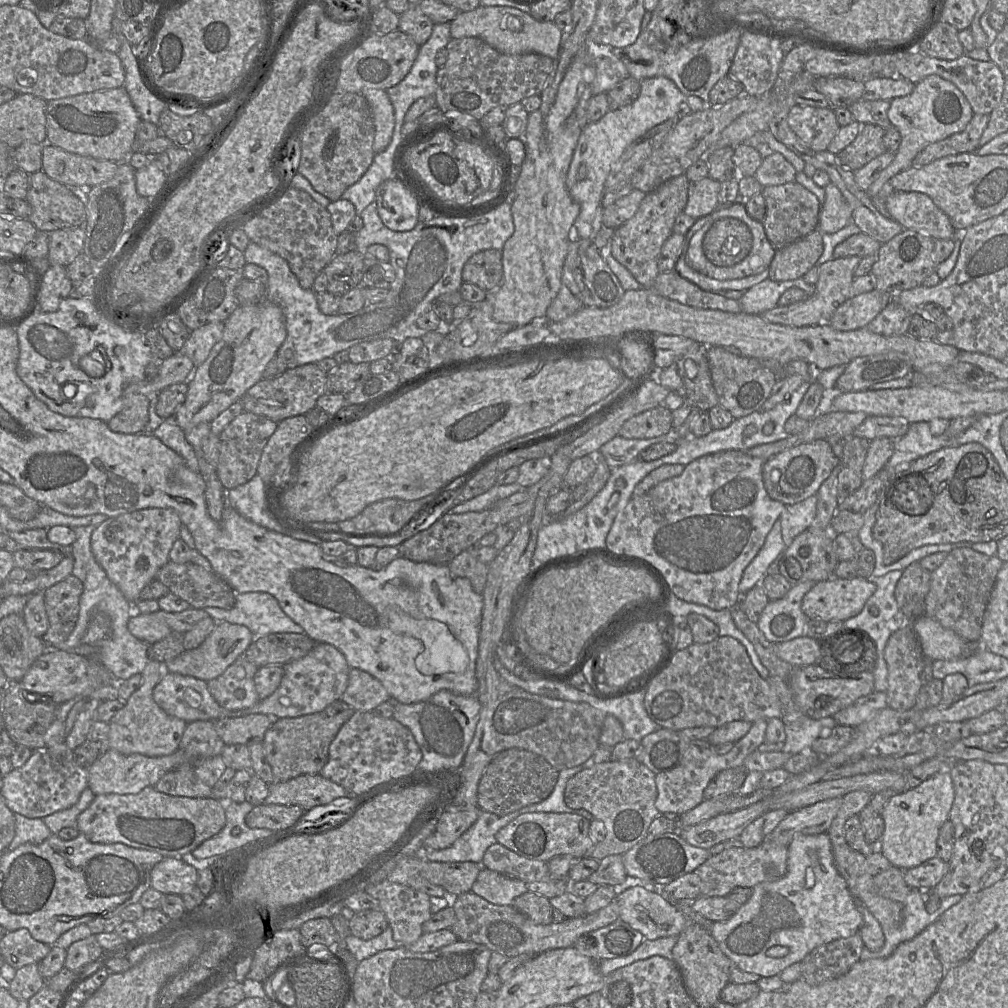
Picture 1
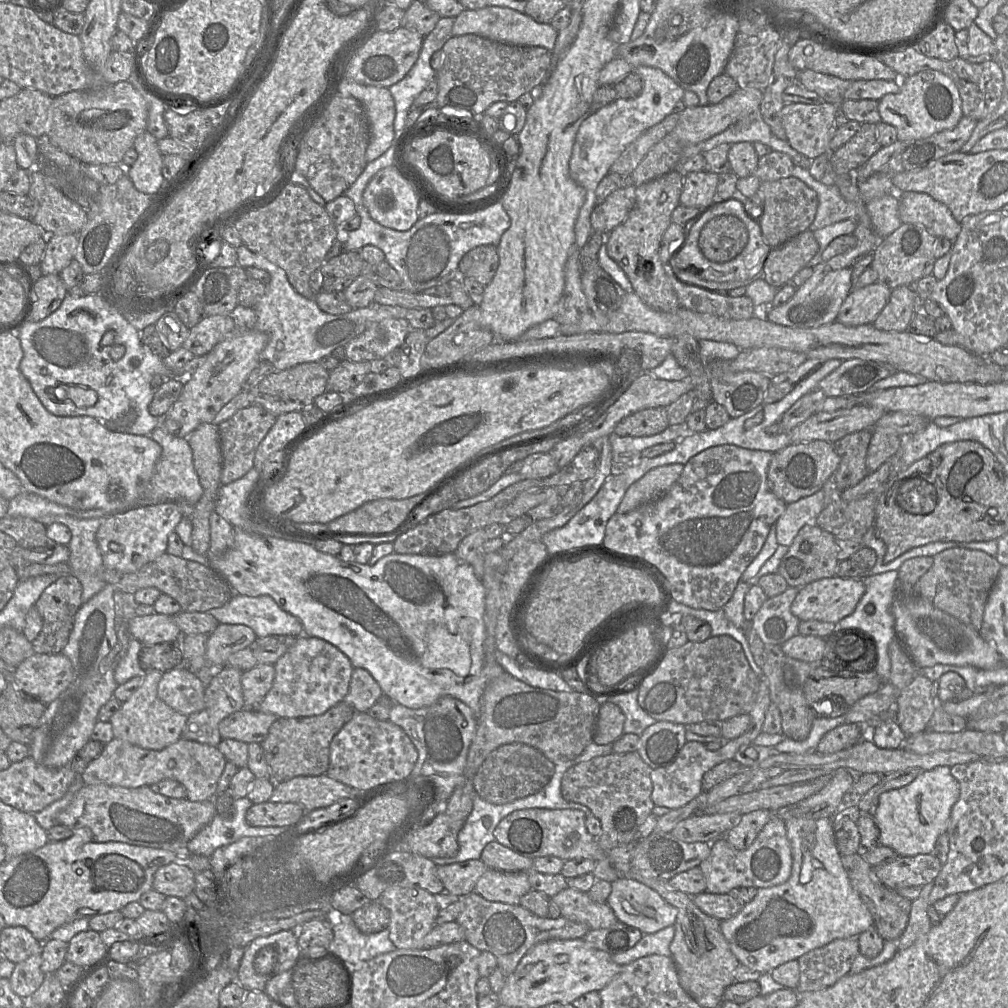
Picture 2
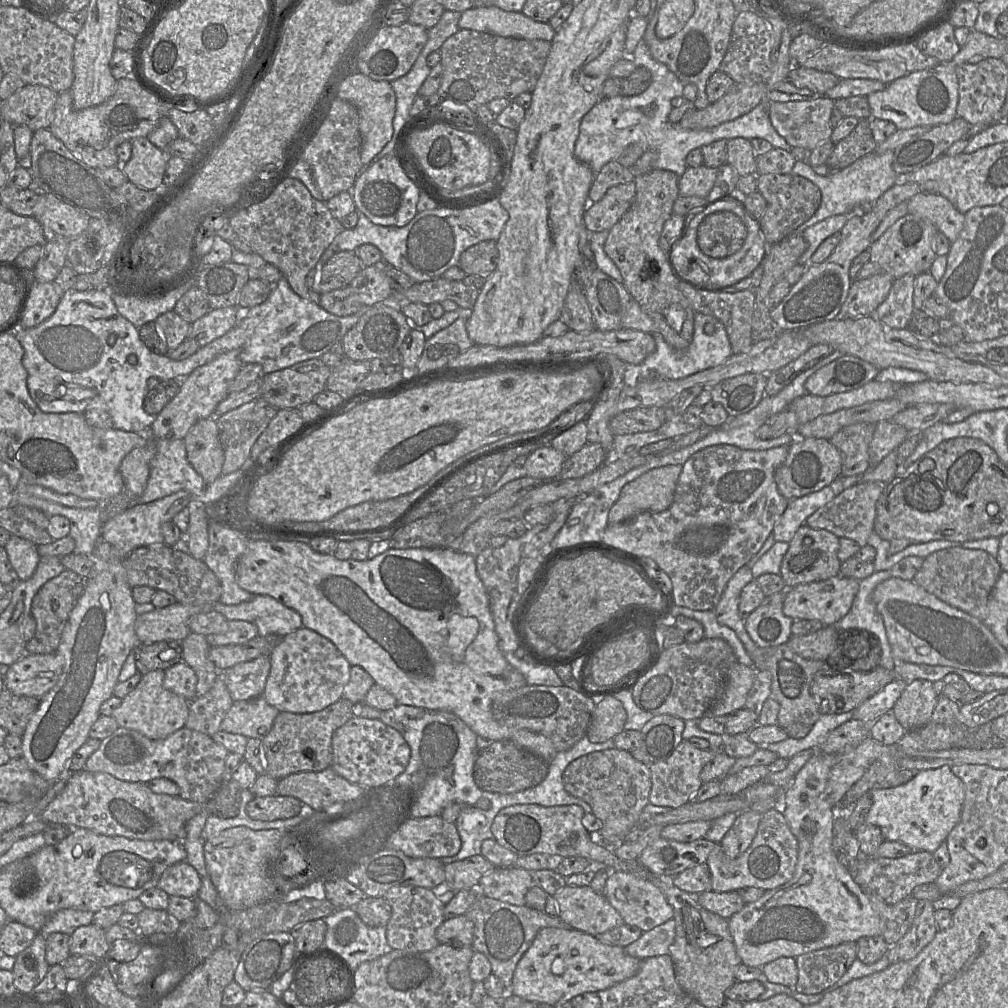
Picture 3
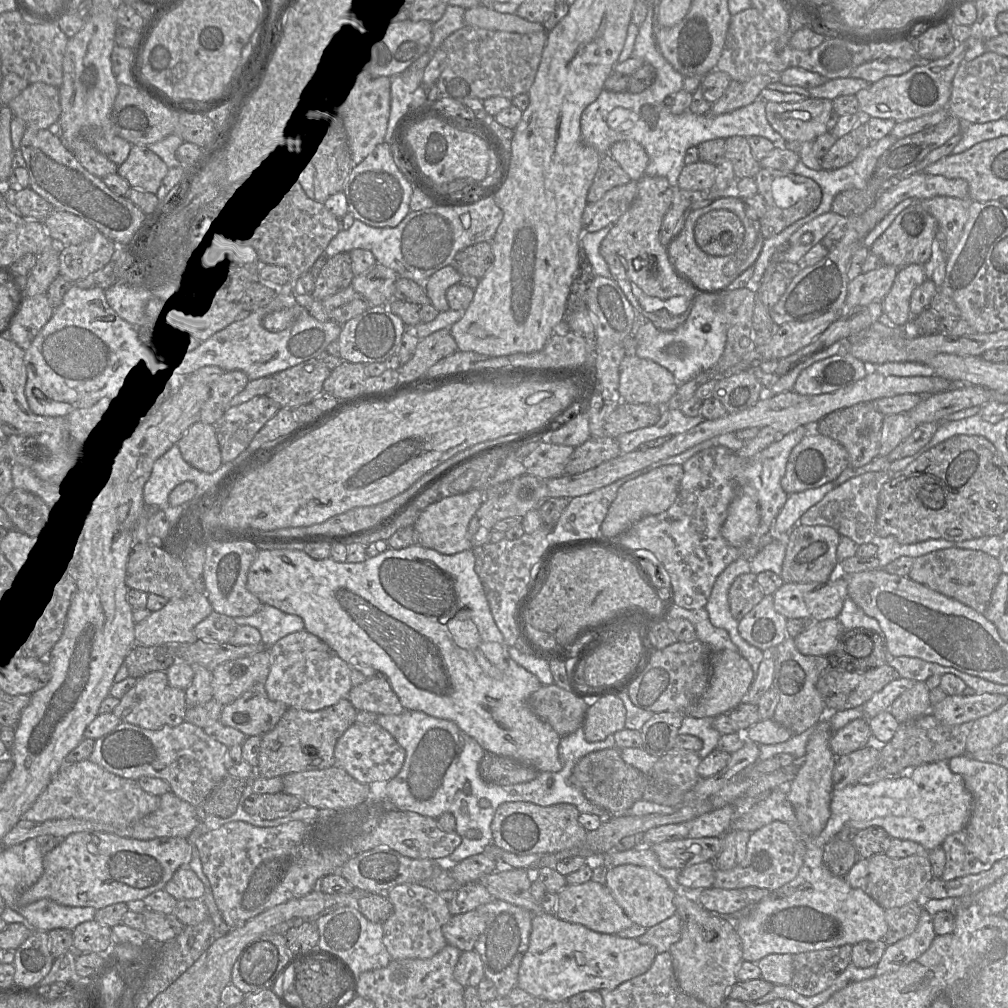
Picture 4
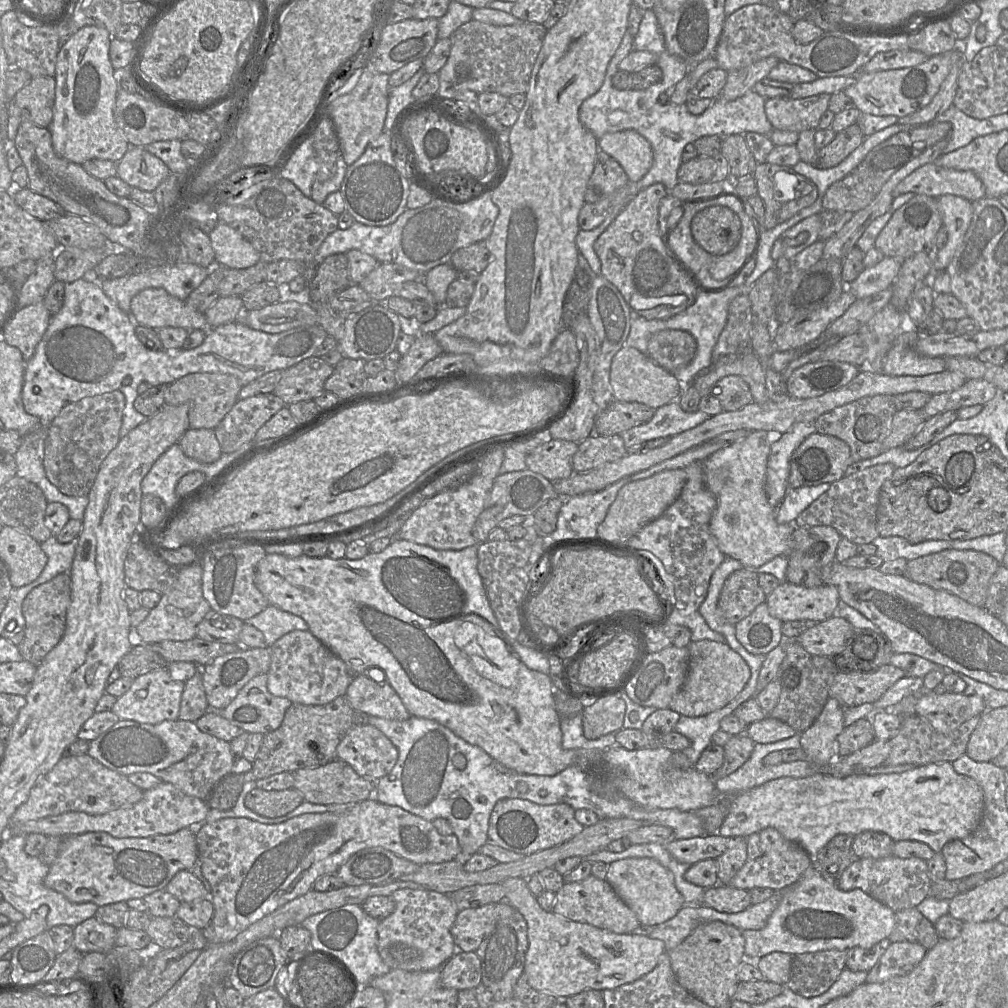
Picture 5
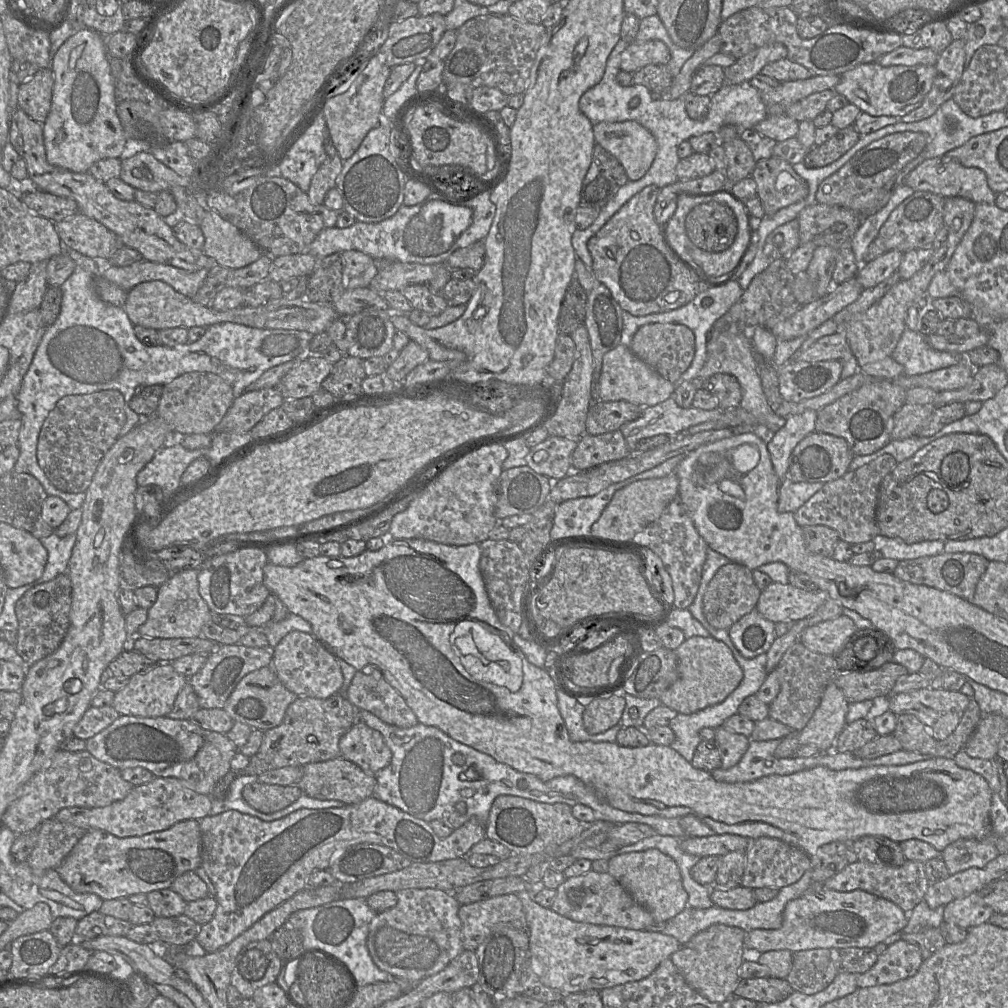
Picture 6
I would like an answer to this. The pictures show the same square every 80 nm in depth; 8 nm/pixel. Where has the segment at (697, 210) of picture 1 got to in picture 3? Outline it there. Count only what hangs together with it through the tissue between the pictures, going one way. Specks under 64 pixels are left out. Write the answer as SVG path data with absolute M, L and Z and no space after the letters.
M704 165L687 168L679 178L679 195L684 197L700 197L704 199L702 203L714 199L715 181L717 169Z

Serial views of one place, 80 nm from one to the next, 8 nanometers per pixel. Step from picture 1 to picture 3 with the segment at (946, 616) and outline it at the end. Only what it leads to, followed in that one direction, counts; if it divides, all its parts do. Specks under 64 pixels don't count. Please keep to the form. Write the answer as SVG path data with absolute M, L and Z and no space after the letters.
M949 547L925 557L912 581L945 603L984 621L990 594L1001 572L996 557L985 550Z

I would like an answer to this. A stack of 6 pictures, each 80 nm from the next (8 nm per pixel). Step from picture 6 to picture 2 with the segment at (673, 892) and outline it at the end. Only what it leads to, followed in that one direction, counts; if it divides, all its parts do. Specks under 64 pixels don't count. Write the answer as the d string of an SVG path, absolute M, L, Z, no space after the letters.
M621 877L611 885L607 904L622 923L639 929L643 934L674 926L677 909L655 890L627 877Z

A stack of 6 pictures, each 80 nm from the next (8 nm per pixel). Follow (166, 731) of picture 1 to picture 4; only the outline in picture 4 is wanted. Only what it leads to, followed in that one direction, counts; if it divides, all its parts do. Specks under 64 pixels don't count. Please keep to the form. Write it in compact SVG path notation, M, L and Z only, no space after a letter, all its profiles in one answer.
M155 671L137 679L135 686L119 700L112 713L121 722L158 730L165 725L174 727L183 723L186 710L185 691L170 686L166 672Z

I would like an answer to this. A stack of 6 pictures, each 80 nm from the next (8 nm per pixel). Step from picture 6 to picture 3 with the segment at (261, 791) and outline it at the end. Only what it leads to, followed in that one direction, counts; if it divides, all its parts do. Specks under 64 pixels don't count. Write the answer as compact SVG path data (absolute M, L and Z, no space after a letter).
M292 796L254 797L246 806L249 817L261 821L288 819L305 812L303 803Z

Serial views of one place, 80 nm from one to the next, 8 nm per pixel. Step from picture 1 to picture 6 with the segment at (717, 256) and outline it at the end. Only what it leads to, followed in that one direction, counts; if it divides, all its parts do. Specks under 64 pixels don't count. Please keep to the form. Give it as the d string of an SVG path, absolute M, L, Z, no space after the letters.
M709 202L697 205L688 213L685 229L696 247L709 253L721 253L735 242L738 221L728 206Z

